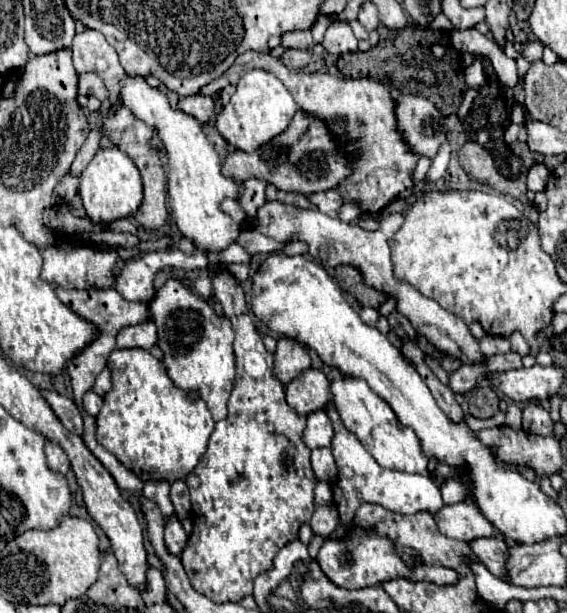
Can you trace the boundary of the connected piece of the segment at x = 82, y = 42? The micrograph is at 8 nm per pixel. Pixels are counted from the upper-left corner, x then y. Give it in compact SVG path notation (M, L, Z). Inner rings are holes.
M83 30L81 34L75 36L71 50L73 50L73 66L77 74L85 74L85 72L97 74L107 84L113 96L112 107L122 104L119 90L127 74L123 72L115 48L105 40L105 36L97 30Z

